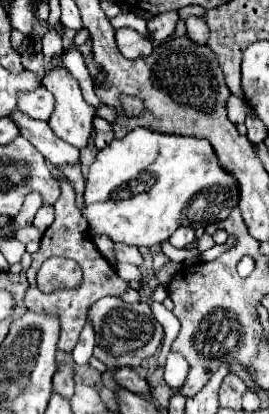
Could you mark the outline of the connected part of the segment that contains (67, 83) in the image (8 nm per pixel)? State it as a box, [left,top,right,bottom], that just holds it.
[43,56,95,150]

